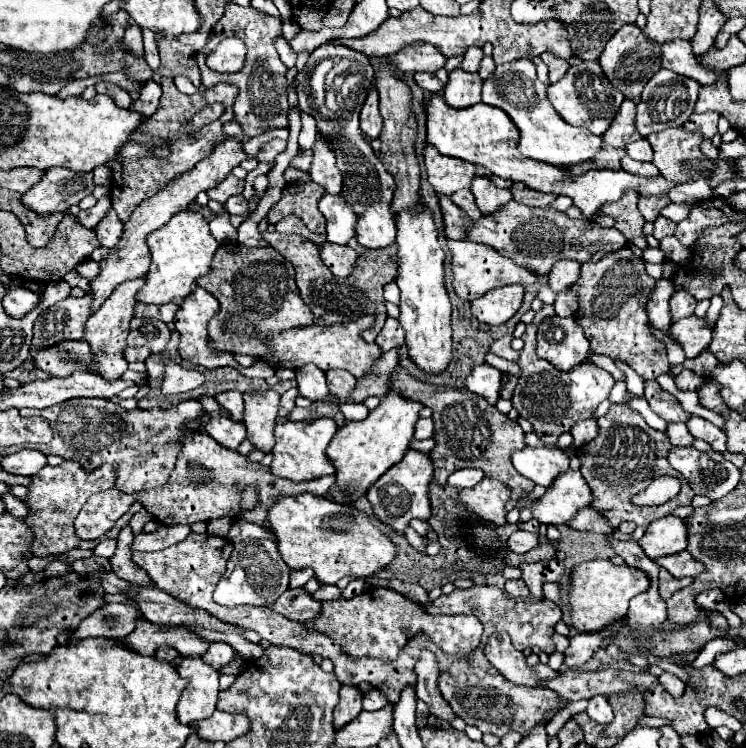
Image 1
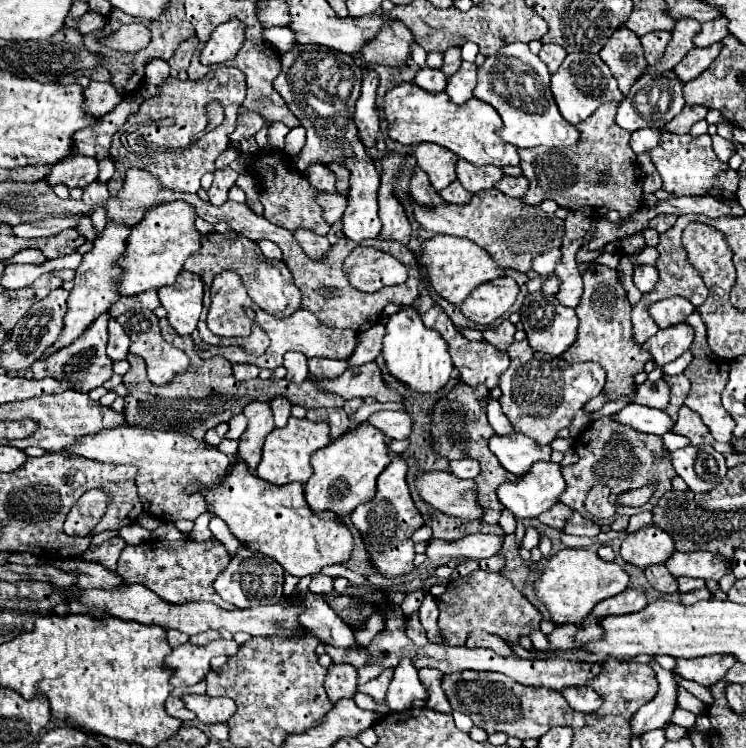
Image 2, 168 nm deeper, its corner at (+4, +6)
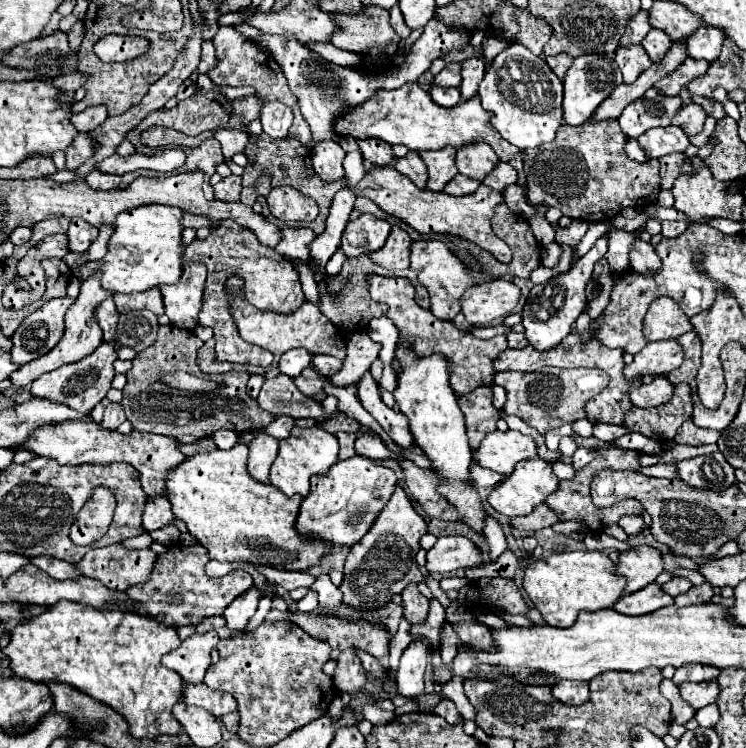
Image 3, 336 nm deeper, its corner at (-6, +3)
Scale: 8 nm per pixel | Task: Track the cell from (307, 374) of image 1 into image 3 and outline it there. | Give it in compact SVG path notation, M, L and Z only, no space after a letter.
M306 350L284 352L280 358L280 372L296 378L302 374L302 370L306 370L310 366L310 360L312 360L312 354Z

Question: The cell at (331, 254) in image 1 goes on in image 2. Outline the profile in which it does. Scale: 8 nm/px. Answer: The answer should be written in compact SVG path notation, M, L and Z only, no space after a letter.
M296 229L294 235L296 235L298 245L304 249L304 253L308 253L308 257L312 257L312 259L314 259L314 257L316 257L316 259L322 259L324 253L326 253L328 247L330 247L330 241L328 241L326 237L316 235L316 233L308 231L308 229Z

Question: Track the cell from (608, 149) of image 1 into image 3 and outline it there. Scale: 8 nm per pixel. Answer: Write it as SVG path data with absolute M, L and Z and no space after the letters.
M600 120L600 122L586 122L582 126L568 126L564 124L560 130L558 130L558 136L554 142L550 144L542 144L542 148L530 148L530 150L524 150L524 170L526 170L526 180L528 180L528 200L534 204L534 206L554 206L554 208L560 208L564 212L564 216L570 216L572 220L586 220L586 222L610 222L614 216L620 214L620 210L632 206L632 208L646 208L650 204L656 204L656 198L658 198L658 182L660 182L660 176L658 176L658 160L650 160L646 164L640 164L640 162L634 162L626 156L626 146L628 142L628 136L620 130L618 126L618 120Z

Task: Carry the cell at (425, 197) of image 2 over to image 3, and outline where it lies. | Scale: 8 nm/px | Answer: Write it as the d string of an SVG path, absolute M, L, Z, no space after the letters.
M410 152L410 154L406 154L404 158L398 158L396 164L394 164L394 168L396 168L400 174L408 176L418 188L422 188L422 190L426 188L426 182L428 182L426 164L424 164L424 160L422 160L416 152Z

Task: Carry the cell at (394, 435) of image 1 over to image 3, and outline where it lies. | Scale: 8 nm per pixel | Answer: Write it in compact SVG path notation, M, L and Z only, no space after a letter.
M360 454L348 460L338 460L326 474L312 476L312 490L302 500L296 528L300 536L306 538L310 534L316 534L336 546L352 546L370 530L378 512L394 494L394 484L396 474L390 468L382 466L378 460Z

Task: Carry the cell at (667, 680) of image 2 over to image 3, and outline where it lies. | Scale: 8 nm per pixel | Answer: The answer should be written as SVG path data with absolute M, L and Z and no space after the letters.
M682 682L678 684L680 696L694 708L700 710L706 704L712 704L718 696L718 682L702 682L702 684L692 684L692 682Z

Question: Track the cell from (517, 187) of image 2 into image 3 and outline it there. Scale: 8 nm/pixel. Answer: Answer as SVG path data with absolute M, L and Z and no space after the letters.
M498 164L498 168L494 168L494 172L490 176L486 176L486 180L482 180L482 184L498 190L498 192L504 192L506 186L510 184L516 184L518 180L518 172L510 166L510 164Z

